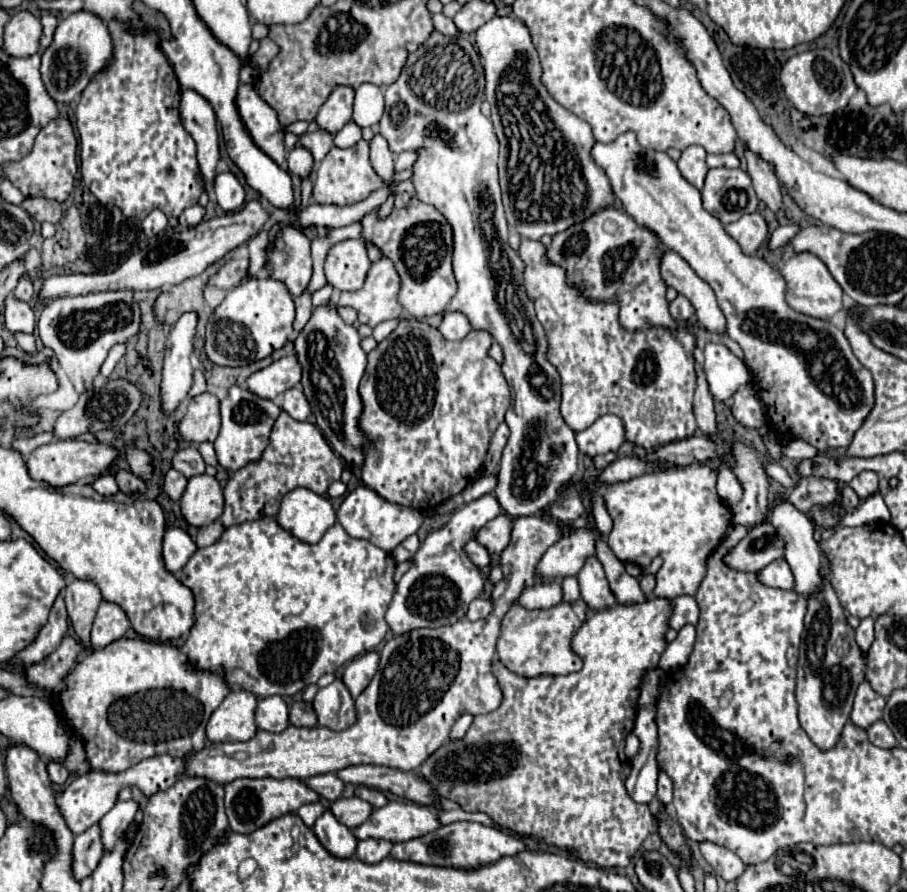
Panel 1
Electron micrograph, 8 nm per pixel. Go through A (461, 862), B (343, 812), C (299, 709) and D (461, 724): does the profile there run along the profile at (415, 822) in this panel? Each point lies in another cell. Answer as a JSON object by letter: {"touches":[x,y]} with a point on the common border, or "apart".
{"A":{"touches":[417,837]},"B":{"touches":[364,821]},"C":"apart","D":"apart"}

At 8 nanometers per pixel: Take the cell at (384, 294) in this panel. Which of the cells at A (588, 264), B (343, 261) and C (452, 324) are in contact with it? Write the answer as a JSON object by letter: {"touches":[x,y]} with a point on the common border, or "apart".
{"A":"apart","B":{"touches":[363,282]},"C":"apart"}

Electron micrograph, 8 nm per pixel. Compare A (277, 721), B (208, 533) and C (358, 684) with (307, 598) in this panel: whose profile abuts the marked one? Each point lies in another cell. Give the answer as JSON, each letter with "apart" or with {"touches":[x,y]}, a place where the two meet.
{"A":{"touches":[273,695]},"B":{"touches":[214,541]},"C":{"touches":[357,656]}}

